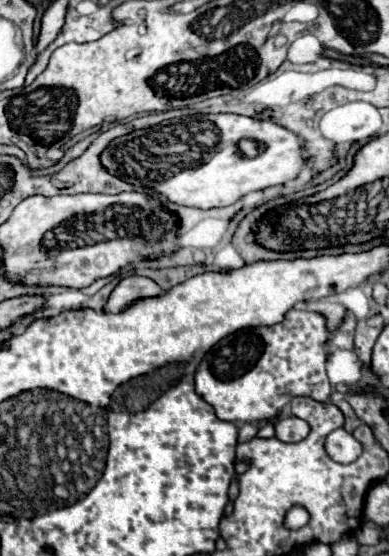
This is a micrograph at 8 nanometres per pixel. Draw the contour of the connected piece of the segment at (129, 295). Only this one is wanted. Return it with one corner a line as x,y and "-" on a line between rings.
129,276
129,278
123,278
117,284
117,288
113,290
113,294
109,296
109,302
105,306
105,312
119,314
135,300
157,298
157,296
163,296
163,290
153,280
141,278
141,276

